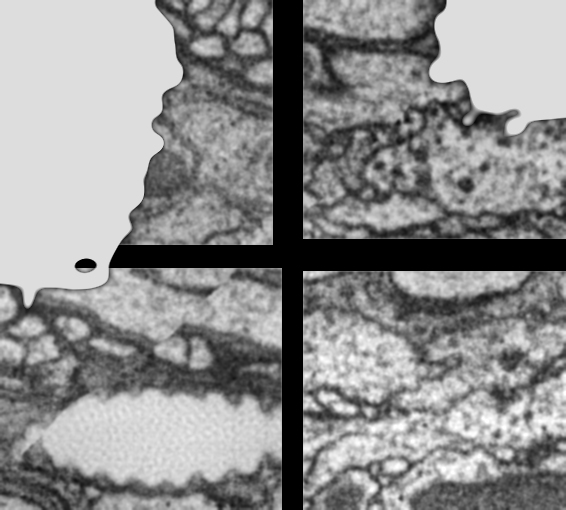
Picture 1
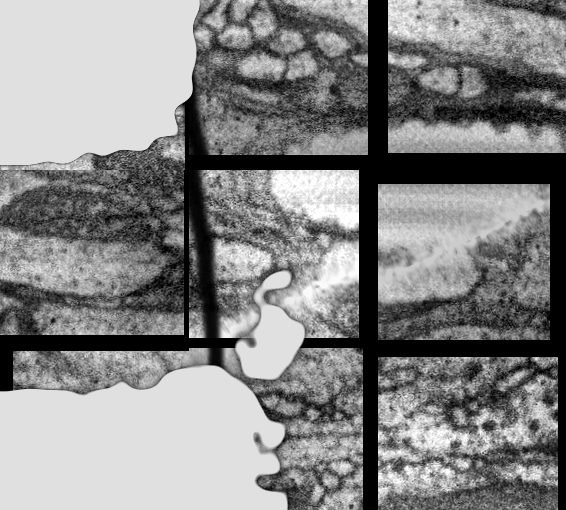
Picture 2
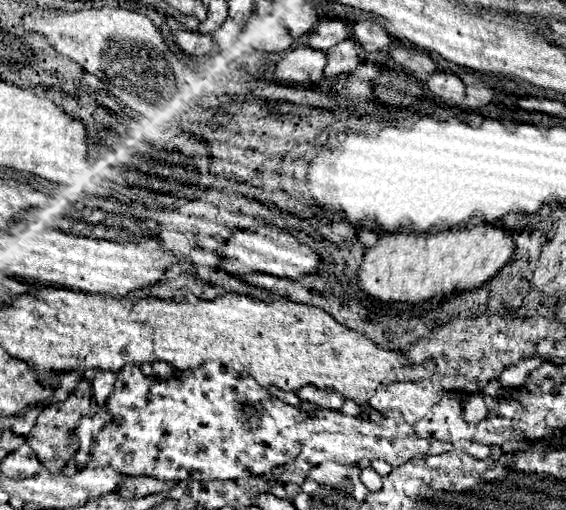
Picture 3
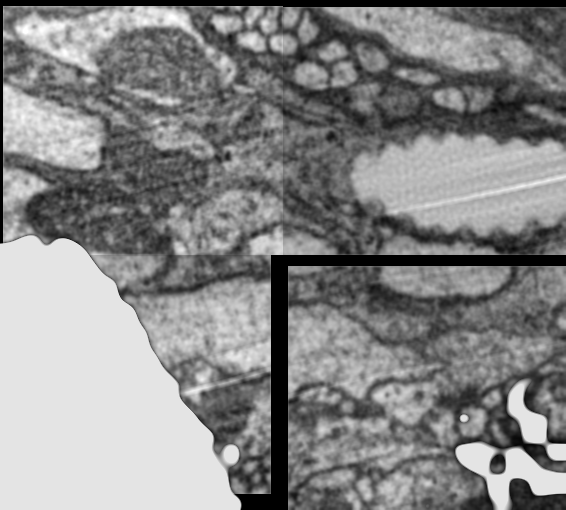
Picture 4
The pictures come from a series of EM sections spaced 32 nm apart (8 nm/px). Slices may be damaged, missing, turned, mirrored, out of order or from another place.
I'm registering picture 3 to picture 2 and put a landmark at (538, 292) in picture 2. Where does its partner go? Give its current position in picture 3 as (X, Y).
(556, 277)

